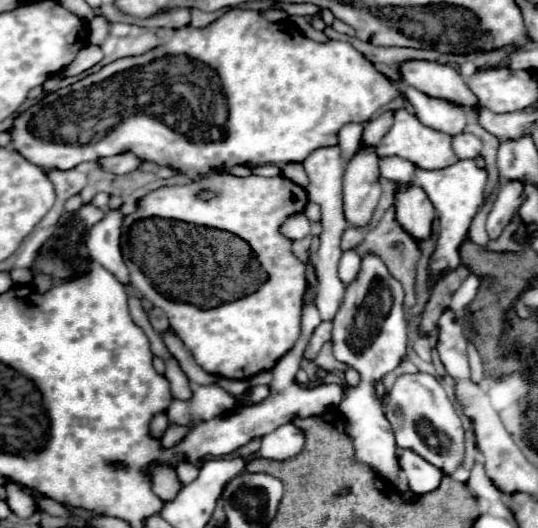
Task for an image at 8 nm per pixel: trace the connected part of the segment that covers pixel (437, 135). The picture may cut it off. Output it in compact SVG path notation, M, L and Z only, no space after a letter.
M400 109L400 111L396 111L394 125L384 135L384 139L378 143L378 155L380 157L398 155L402 159L408 159L410 163L414 163L420 169L444 169L444 167L450 167L450 165L454 165L458 161L458 157L454 155L450 143L452 143L452 137L450 135L422 125L416 119L416 115L412 115L406 109Z

